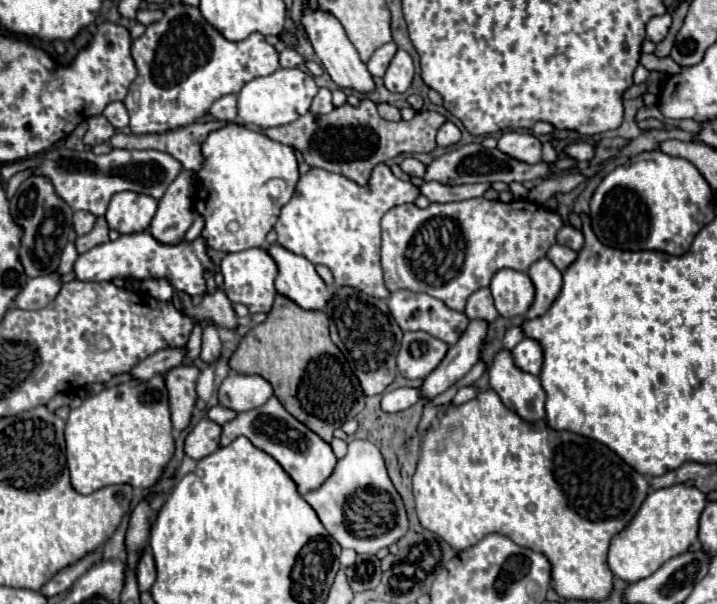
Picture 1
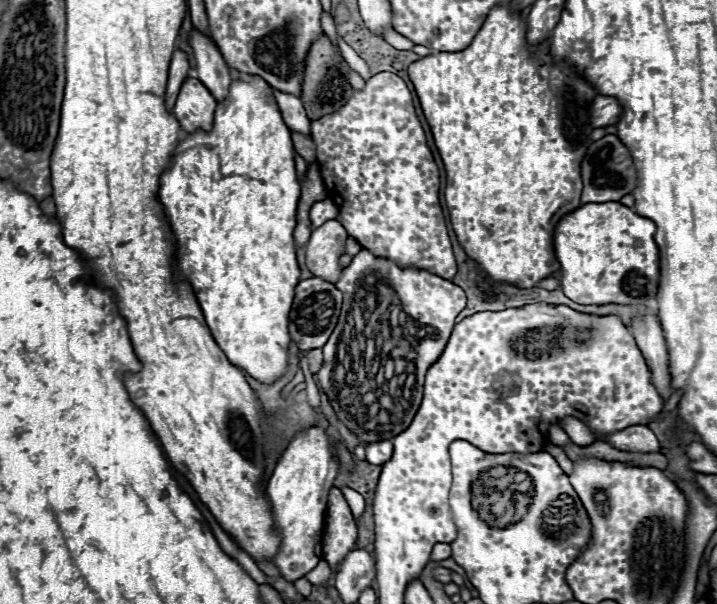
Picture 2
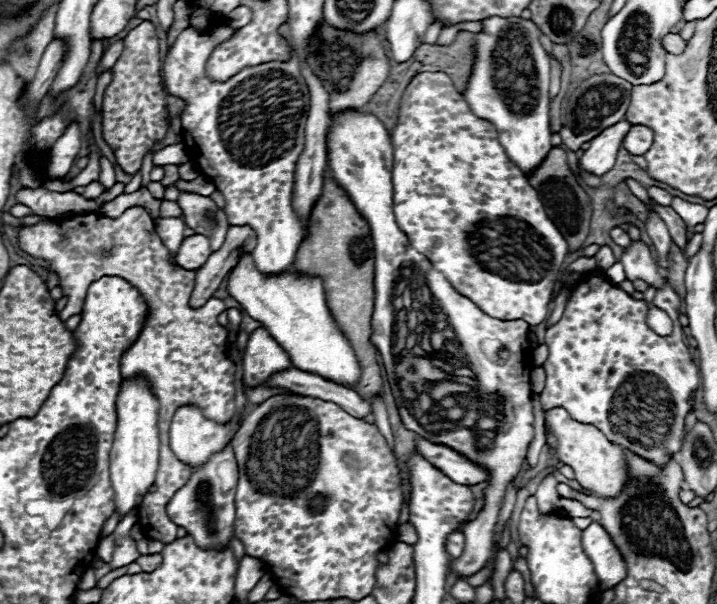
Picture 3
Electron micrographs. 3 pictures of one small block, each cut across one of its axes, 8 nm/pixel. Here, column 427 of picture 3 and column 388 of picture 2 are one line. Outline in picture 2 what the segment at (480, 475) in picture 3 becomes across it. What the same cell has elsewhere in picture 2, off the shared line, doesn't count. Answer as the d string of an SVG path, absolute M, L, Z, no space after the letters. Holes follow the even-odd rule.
M390 440L366 444L366 460L370 464L382 466L382 464L386 464L390 460L390 456L392 456L392 442Z

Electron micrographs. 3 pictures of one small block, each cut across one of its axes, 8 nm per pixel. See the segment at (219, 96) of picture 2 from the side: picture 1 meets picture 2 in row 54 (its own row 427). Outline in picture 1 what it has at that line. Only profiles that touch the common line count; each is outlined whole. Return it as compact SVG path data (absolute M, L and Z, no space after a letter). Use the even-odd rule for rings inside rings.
M202 418L186 438L186 446L184 446L186 454L194 460L200 460L200 458L212 454L220 446L220 434L222 434L220 424L208 420L208 418Z

